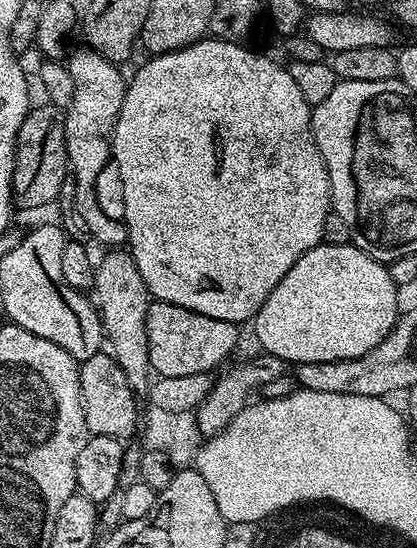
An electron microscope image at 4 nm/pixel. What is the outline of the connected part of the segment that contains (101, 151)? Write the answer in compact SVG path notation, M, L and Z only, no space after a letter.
M90 48L83 50L72 49L66 59L66 66L71 76L73 76L73 100L65 109L63 127L65 128L65 148L67 149L67 165L70 177L73 179L75 188L75 210L81 216L85 224L88 235L92 239L103 245L103 248L119 248L126 243L127 227L118 217L110 218L103 211L103 206L99 203L99 194L95 191L95 185L99 182L99 177L103 174L103 169L109 166L111 157L111 133L115 131L117 116L121 112L121 104L125 104L125 92L127 91L128 79L123 78L123 74L116 63L105 60L98 52Z

